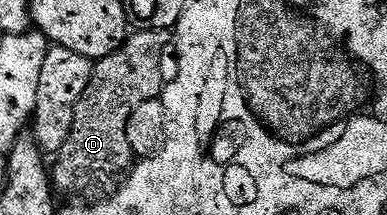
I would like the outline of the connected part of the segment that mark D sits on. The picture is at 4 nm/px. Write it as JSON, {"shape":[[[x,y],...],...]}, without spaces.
{"shape":[[[157,27],[138,30],[132,30],[120,47],[113,49],[113,53],[94,60],[89,85],[85,85],[85,93],[81,93],[73,109],[69,137],[65,137],[65,145],[54,152],[55,164],[52,162],[49,167],[51,186],[56,192],[73,190],[75,178],[86,171],[122,172],[132,166],[125,121],[129,121],[129,113],[133,113],[141,101],[160,98],[165,82],[163,46],[169,43],[166,30]]]}

